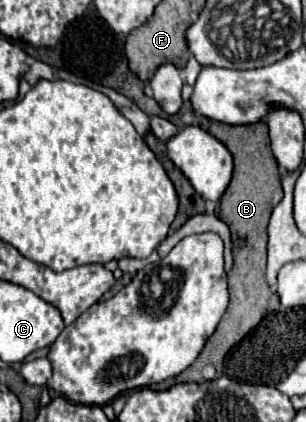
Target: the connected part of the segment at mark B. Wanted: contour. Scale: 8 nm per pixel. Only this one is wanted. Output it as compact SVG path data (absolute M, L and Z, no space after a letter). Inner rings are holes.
M259 120L255 124L243 124L243 126L211 122L209 132L229 148L235 160L233 180L227 186L217 208L219 218L225 220L233 232L235 266L229 274L229 308L227 314L223 314L223 322L219 322L219 330L215 330L215 334L207 340L203 354L199 354L199 358L187 370L183 370L183 374L151 385L152 390L163 390L163 388L167 390L179 382L203 382L203 368L207 364L213 364L219 372L223 368L225 354L231 350L231 346L237 344L241 338L245 338L261 322L263 316L279 308L277 294L271 292L269 284L265 282L267 222L273 206L277 206L283 198L279 166L271 154L267 124L265 120Z

